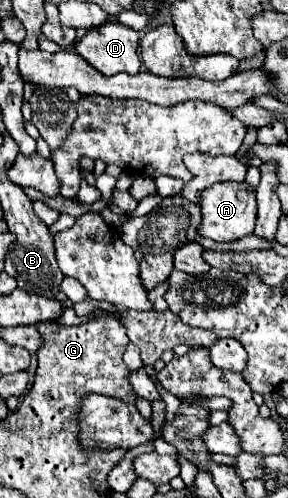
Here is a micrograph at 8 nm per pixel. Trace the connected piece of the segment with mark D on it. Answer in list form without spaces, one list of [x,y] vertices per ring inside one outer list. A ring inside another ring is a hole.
[[[110,21],[96,29],[90,29],[76,43],[76,53],[106,77],[112,77],[120,71],[138,73],[142,65],[138,55],[138,41],[138,31]]]

